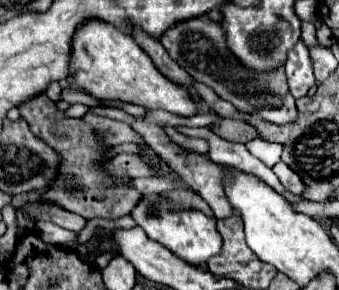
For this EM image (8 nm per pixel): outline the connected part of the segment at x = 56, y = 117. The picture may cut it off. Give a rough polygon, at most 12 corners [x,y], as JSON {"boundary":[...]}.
{"boundary":[[46,93],[18,111],[64,159],[42,201],[84,219],[128,215],[142,197],[94,165],[106,147]]}

